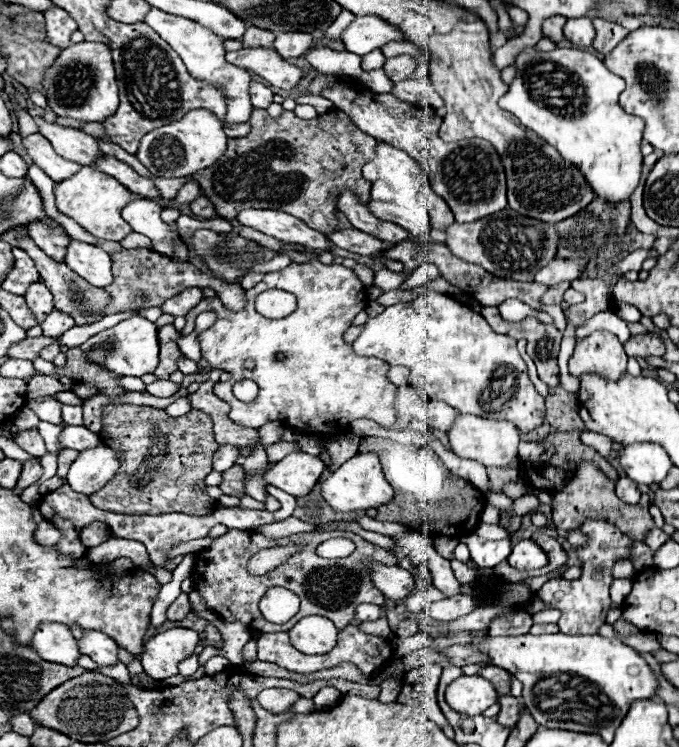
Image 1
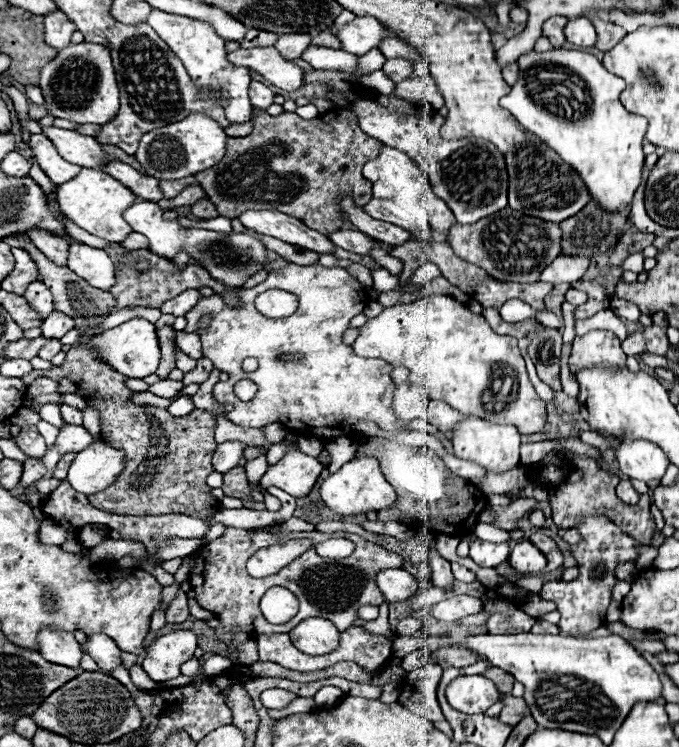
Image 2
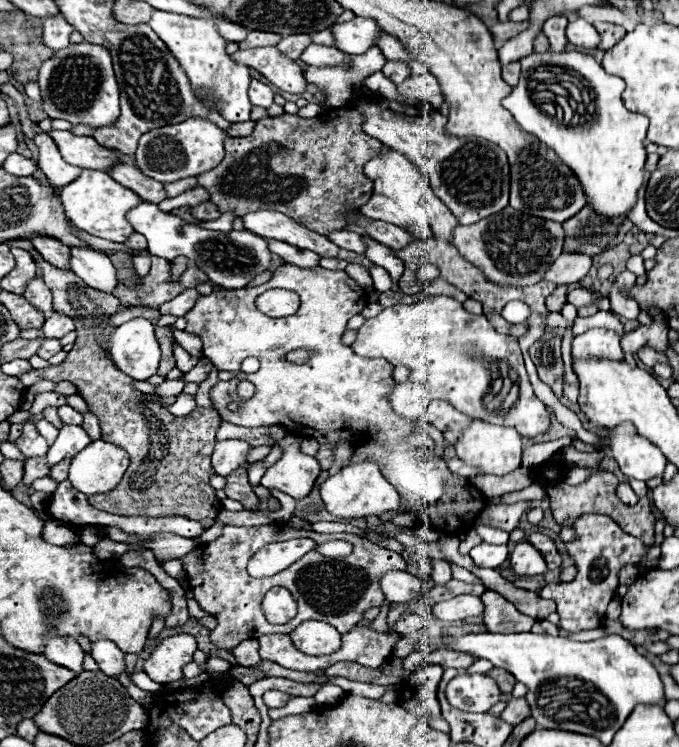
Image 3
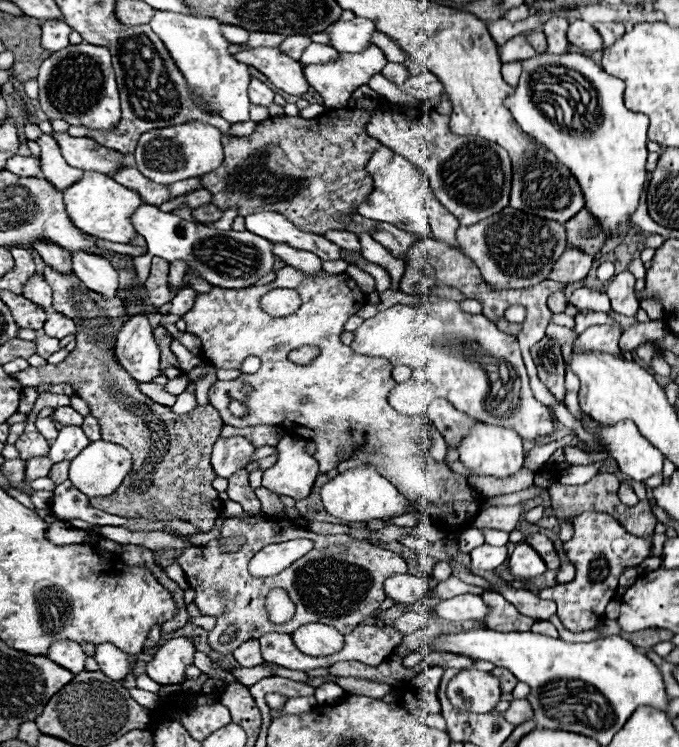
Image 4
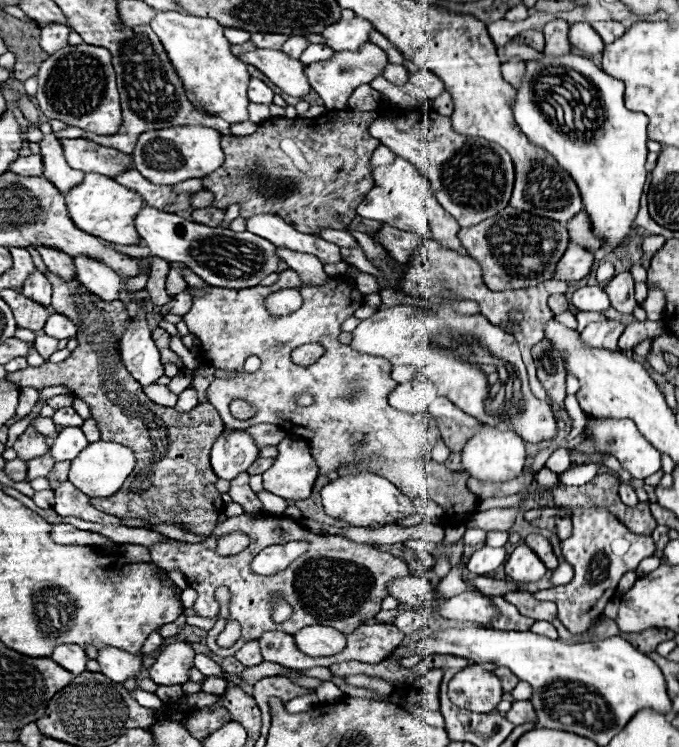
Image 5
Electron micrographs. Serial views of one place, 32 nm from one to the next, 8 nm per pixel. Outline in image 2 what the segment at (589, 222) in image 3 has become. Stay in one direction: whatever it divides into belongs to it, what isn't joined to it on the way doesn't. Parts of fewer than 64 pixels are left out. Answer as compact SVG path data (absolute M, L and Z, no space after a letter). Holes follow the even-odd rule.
M590 202L576 216L560 222L560 230L562 230L560 256L588 256L588 258L592 258L592 256L602 256L602 254L612 252L622 236L624 224L628 222L628 214L630 214L630 208L624 208L620 212L606 212L598 206L598 202Z

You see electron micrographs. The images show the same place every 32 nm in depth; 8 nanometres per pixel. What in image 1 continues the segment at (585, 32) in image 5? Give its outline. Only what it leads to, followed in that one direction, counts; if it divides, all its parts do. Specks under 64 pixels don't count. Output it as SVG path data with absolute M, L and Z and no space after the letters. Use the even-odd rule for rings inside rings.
M568 18L564 24L564 38L578 46L592 46L594 26L590 18Z

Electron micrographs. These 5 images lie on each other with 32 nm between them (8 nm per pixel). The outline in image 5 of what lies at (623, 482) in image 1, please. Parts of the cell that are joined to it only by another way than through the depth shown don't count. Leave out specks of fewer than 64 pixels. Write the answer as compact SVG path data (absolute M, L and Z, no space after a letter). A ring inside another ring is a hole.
M626 482L620 484L620 498L622 498L622 502L624 502L626 506L636 506L636 504L638 504L638 498L636 498L634 488L632 488L630 484L626 484Z

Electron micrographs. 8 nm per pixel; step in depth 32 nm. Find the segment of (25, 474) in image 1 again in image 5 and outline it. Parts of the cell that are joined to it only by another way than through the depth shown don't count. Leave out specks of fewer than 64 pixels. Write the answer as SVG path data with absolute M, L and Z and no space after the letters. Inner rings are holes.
M48 454L48 456L34 458L34 460L28 460L28 478L26 478L26 480L30 482L30 480L34 480L34 478L46 476L52 466L54 466L54 460L50 460L50 454Z

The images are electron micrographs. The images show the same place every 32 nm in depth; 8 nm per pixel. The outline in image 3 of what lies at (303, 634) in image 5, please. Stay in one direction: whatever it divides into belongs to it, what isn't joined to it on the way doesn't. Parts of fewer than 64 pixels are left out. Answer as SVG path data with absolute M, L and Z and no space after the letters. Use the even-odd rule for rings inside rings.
M306 620L294 632L290 632L294 646L310 656L336 652L340 648L340 636L342 634L332 624L322 620Z

